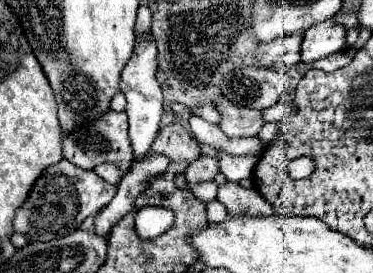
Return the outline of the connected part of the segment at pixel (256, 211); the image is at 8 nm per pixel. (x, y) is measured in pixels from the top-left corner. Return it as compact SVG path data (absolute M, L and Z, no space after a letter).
M226 183L218 189L218 197L216 197L230 215L248 215L250 217L266 217L272 215L270 205L266 205L266 201L262 201L262 197L258 197L258 193L254 189L244 189L238 183Z

